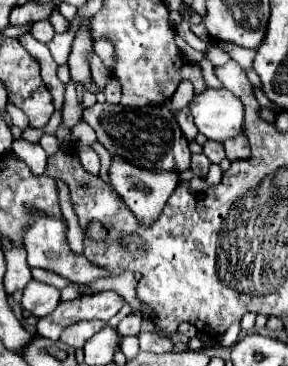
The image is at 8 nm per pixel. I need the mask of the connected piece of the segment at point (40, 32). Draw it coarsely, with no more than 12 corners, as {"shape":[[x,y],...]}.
{"shape":[[48,20],[33,24],[30,33],[46,44],[53,39],[55,30]]}

